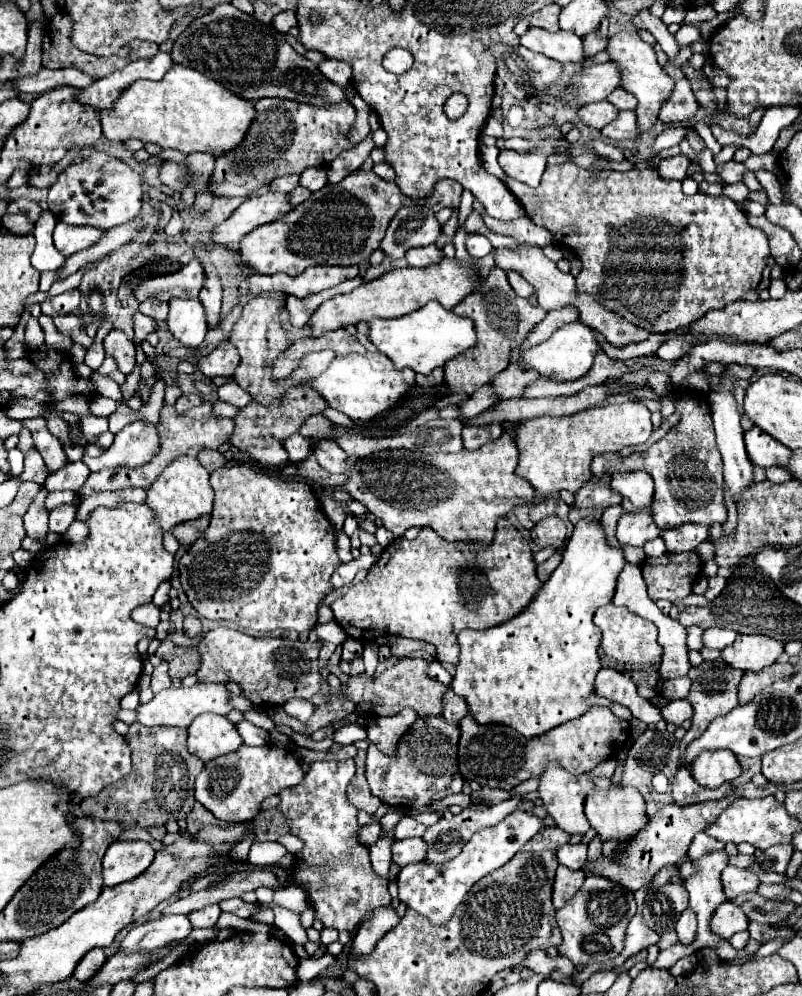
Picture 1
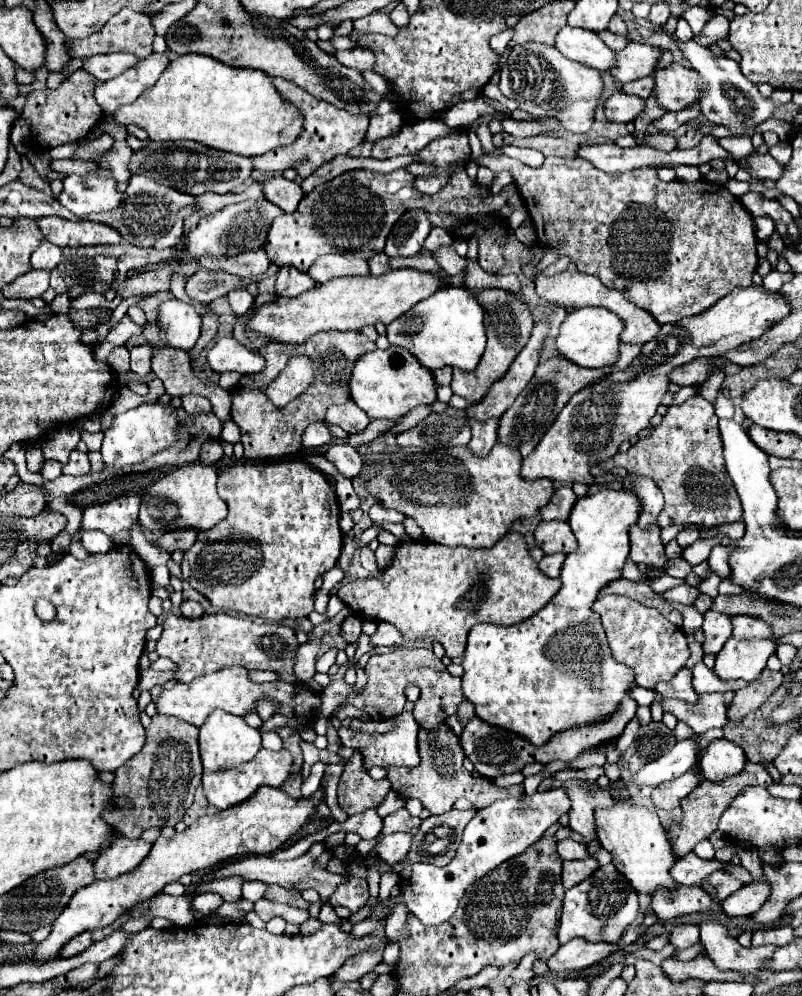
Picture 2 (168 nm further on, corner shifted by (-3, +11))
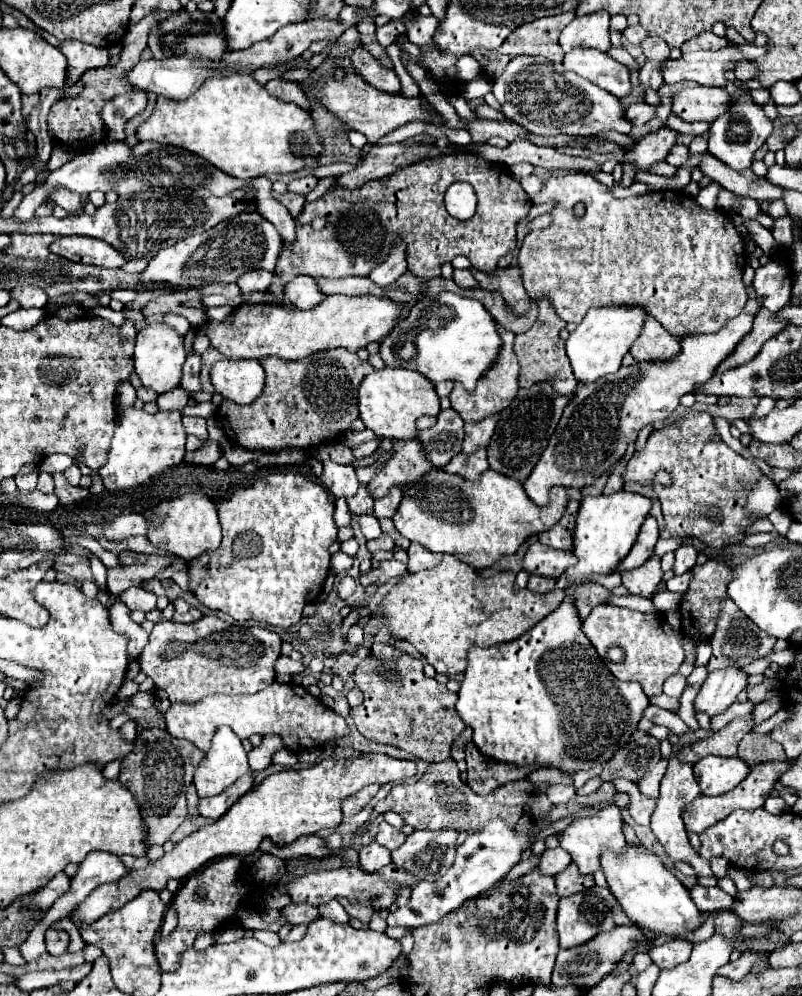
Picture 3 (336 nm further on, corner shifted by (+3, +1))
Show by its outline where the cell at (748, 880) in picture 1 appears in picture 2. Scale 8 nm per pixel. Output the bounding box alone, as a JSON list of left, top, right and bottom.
[705,870,743,902]

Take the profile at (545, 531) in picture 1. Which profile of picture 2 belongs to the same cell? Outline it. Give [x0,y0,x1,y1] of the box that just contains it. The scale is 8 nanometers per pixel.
[535,520,577,554]

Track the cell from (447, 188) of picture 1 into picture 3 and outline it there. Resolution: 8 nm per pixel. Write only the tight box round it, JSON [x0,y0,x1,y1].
[275,152,531,282]

